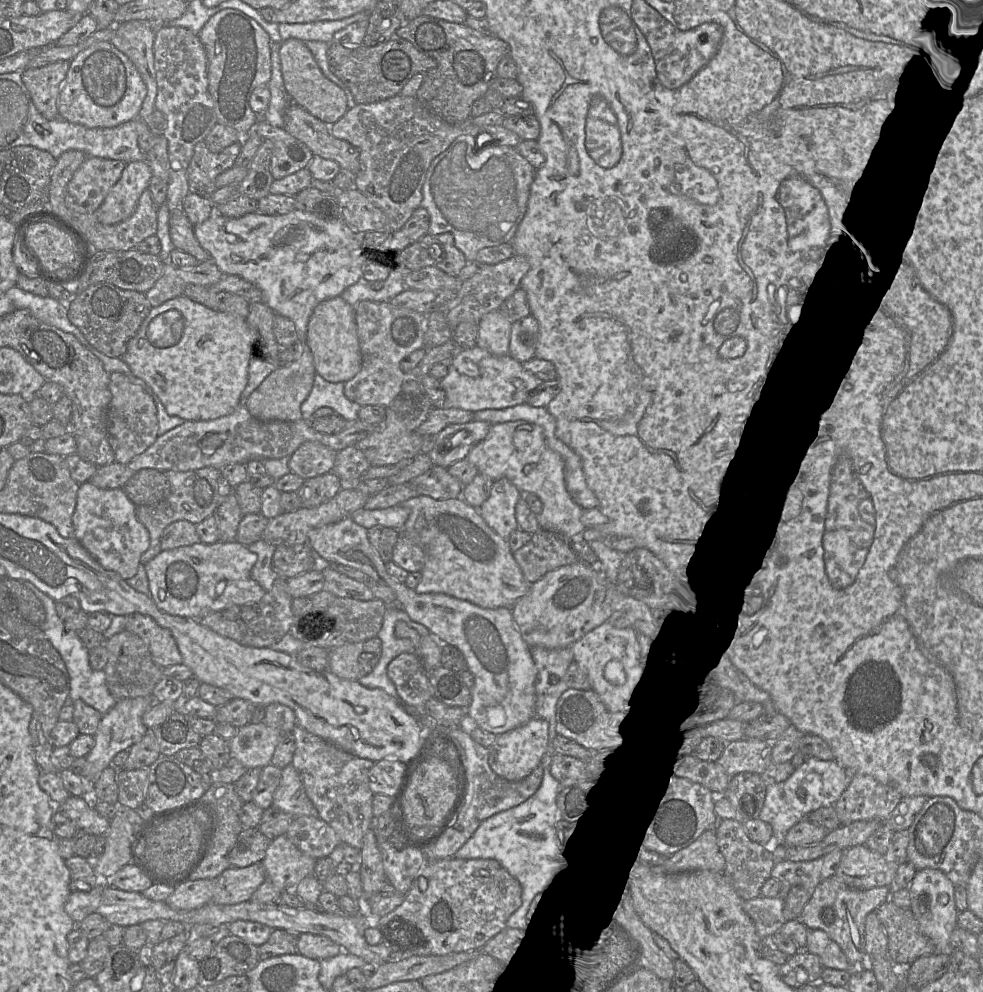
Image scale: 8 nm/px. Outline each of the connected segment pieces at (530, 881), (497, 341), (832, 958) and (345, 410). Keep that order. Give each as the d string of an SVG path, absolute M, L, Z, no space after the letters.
M551 755L542 757L543 779L539 789L526 801L494 814L481 822L475 833L454 854L460 859L495 859L514 876L522 887L519 907L508 920L508 927L530 928L529 906L532 899L546 889L552 889L551 869L561 858L561 851L555 836L555 823L561 817L557 807L560 783L551 774Z
M499 310L485 314L478 323L477 346L495 356L508 355L511 325Z
M808 930L805 950L816 954L823 968L854 971L840 946L822 930Z
M316 374L312 390L301 405L303 420L310 423L314 412L321 407L332 408L345 420L353 421L358 419L362 406L345 396L343 382L332 383Z

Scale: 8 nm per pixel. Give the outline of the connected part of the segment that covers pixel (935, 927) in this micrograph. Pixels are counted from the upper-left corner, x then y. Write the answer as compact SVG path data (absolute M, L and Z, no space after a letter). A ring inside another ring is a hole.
M924 868L917 871L910 887L910 910L918 921L921 932L932 942L935 953L950 955L953 951L951 934L957 926L959 911L955 904L955 885L940 870Z

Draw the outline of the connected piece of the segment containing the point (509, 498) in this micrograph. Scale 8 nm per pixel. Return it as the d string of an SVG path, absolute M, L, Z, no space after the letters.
M507 478L494 480L489 497L478 512L491 529L507 540L519 527L515 509L521 497L523 493Z

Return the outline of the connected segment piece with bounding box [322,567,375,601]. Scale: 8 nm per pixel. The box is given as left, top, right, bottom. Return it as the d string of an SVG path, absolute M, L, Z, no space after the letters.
M327 567L322 573L323 589L336 597L349 597L362 601L375 599L373 592L364 582L350 578L332 567Z

